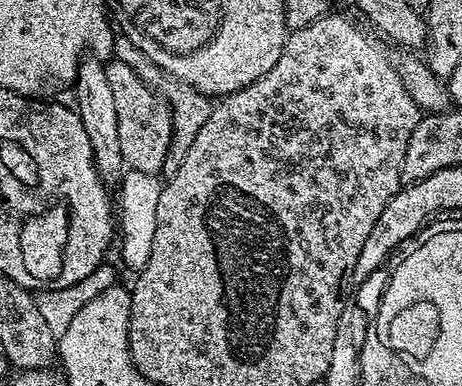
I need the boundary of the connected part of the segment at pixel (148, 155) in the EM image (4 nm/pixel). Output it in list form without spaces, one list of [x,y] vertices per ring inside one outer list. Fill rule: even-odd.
[[[112,59],[110,63],[105,67],[105,78],[109,78],[109,91],[117,106],[117,134],[121,138],[124,165],[136,172],[162,173],[170,150],[171,105],[151,86],[141,82],[141,78],[124,62]]]

